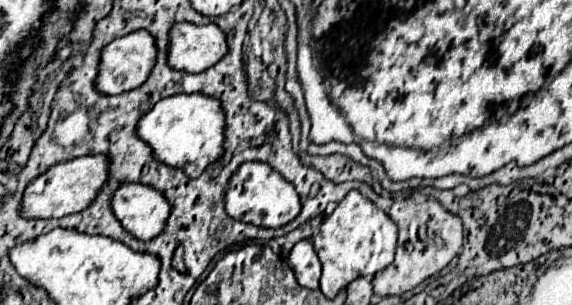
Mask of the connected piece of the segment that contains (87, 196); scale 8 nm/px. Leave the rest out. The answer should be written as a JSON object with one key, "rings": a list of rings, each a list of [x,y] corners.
{"rings":[[[89,154],[83,158],[73,158],[55,164],[39,178],[35,178],[23,196],[21,214],[25,218],[63,218],[67,214],[77,214],[95,202],[95,194],[107,184],[107,154]]]}

